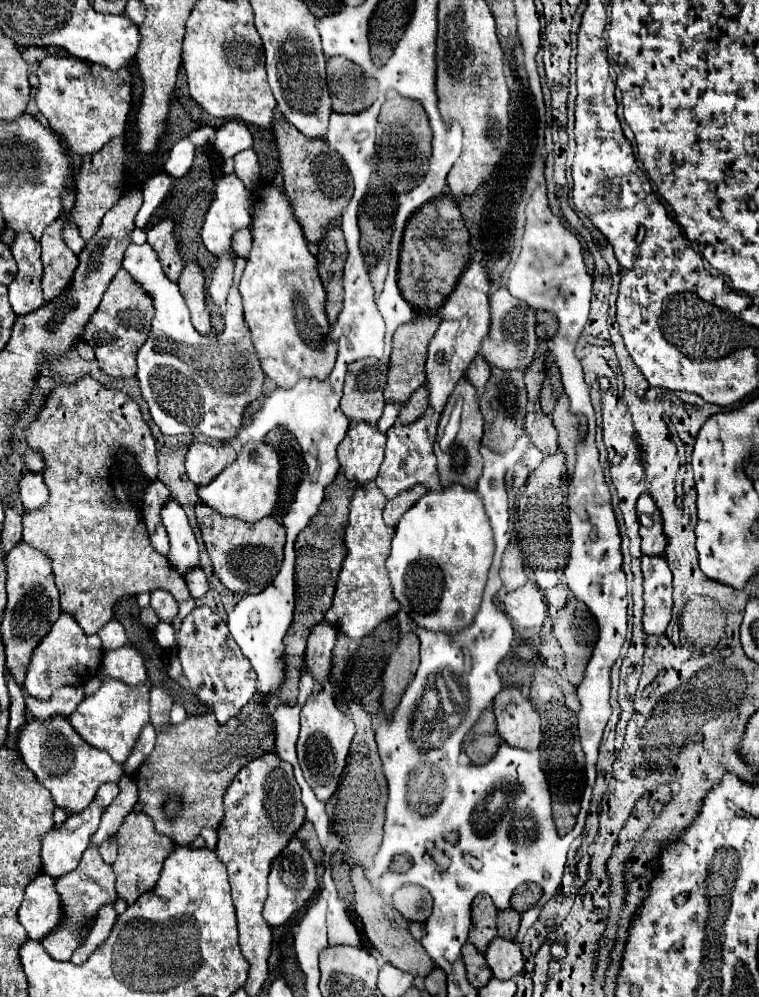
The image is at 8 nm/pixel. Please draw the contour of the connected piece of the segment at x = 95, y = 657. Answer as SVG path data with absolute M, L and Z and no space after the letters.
M62 612L60 618L52 624L50 632L40 640L40 644L32 652L32 660L26 668L26 680L24 680L24 692L32 698L48 700L54 690L72 684L80 686L88 682L88 678L96 676L100 660L102 660L102 644L98 636L88 636L78 626L78 622L72 618L72 614Z

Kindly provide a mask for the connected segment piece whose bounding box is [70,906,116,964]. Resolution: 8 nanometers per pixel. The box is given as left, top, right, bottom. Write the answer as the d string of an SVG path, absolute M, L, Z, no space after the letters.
M104 906L104 910L100 910L100 914L96 916L96 922L86 938L86 942L72 954L70 962L74 964L84 964L88 960L88 956L110 936L110 930L116 922L116 912L114 906Z

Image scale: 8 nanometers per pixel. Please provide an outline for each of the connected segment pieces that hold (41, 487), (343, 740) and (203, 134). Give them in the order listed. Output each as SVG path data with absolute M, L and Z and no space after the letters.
M36 472L24 474L24 478L20 480L20 500L26 510L38 510L46 506L48 496L50 492L42 474L36 474Z
M320 690L312 694L306 706L302 708L300 726L302 728L298 738L298 764L302 766L304 778L314 790L316 798L326 802L334 794L338 780L342 776L342 770L346 766L346 756L350 750L350 742L354 738L354 722L336 708L330 692Z
M202 126L196 132L190 133L190 140L196 146L204 146L204 144L212 144L216 140L216 130L212 126Z

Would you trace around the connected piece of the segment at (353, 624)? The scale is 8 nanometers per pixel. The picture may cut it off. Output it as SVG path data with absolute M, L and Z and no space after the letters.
M376 482L360 484L350 502L350 520L348 520L348 528L344 536L348 554L344 558L344 564L336 582L334 602L324 616L324 620L330 626L346 634L350 640L360 640L368 636L382 620L394 616L400 610L400 604L396 602L392 594L392 586L384 570L384 560L388 556L390 540L394 534L394 528L386 526L382 518L384 504L386 504L386 498L378 490Z

